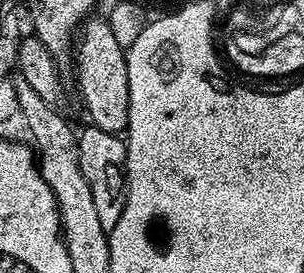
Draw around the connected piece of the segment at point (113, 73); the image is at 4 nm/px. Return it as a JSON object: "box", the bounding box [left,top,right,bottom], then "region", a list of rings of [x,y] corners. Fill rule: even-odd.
{"box":[75,19,129,135],"region":[[[89,19],[80,26],[75,37],[75,53],[77,49],[77,89],[81,92],[81,101],[89,112],[89,125],[99,127],[99,131],[107,131],[118,135],[129,128],[129,76],[127,75],[126,50],[121,48],[114,38],[108,20],[93,21]]]}

